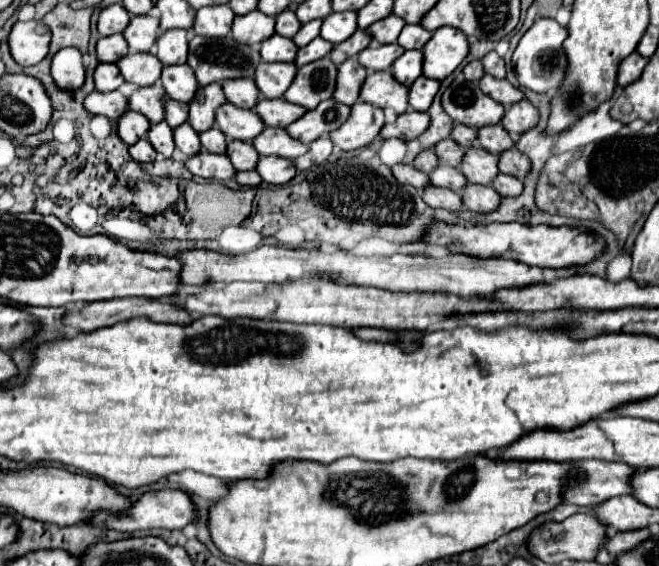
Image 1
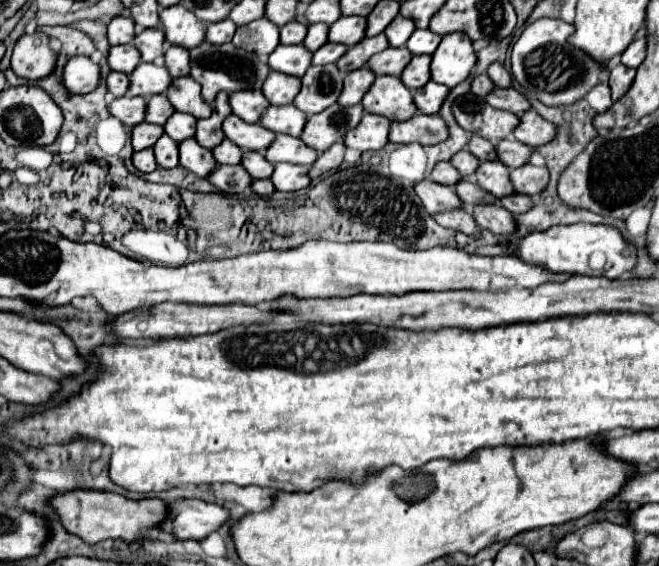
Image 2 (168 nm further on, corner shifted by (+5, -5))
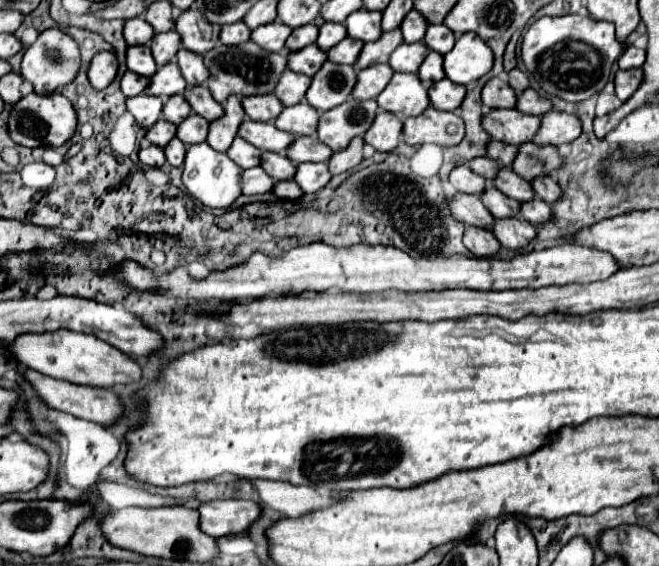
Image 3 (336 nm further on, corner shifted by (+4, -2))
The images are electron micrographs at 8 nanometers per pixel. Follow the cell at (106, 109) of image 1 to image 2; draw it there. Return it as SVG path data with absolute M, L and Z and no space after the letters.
M119 97L111 105L111 115L121 119L129 129L145 121L147 99L145 97Z

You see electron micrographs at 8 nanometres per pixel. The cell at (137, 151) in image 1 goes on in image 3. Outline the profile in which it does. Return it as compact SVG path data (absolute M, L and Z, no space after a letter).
M150 144L150 146L146 146L146 148L140 148L138 156L140 156L140 162L142 162L142 164L152 166L152 168L160 168L160 166L164 166L164 162L166 162L164 150L162 150L160 146L154 146L154 144Z

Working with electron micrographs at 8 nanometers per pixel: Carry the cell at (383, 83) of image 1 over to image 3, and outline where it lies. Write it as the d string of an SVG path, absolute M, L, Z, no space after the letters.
M396 72L390 80L390 84L378 94L376 98L378 108L398 114L398 116L418 116L422 114L428 106L428 92L422 88L420 80L416 74L400 74Z

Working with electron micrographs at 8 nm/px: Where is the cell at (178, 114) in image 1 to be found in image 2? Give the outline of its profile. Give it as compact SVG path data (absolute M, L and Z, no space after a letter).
M177 111L165 123L165 133L171 139L175 139L177 143L181 143L183 139L189 139L189 137L195 137L195 131L197 131L197 119L189 113L179 113Z

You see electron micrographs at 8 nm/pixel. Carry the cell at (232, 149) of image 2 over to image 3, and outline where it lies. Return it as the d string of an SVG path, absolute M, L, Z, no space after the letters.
M238 136L234 138L234 142L232 142L232 146L230 146L230 150L226 154L228 154L228 158L232 162L236 162L244 170L260 164L260 150L254 148L252 144L248 144L246 140L238 138Z

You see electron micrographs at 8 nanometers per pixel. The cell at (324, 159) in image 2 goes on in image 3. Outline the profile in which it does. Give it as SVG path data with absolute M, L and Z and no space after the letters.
M356 136L354 140L350 140L348 148L344 148L338 154L332 154L332 158L328 160L328 170L332 174L340 174L354 168L360 160L362 160L362 138Z

